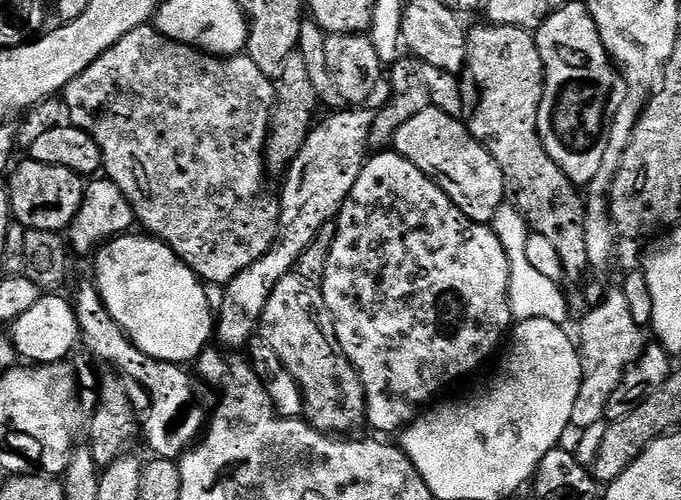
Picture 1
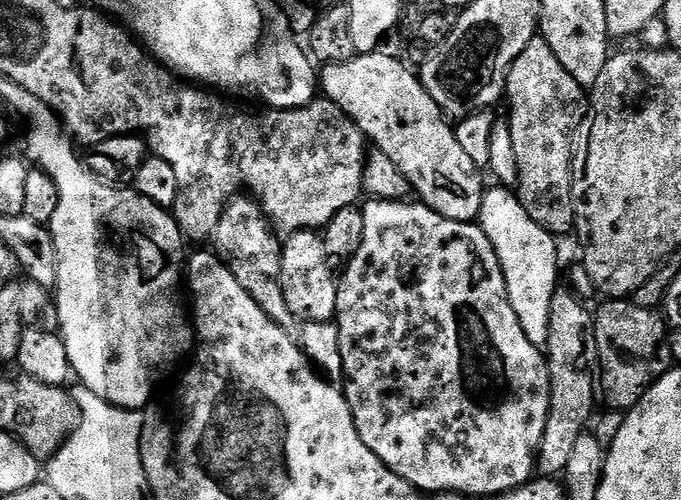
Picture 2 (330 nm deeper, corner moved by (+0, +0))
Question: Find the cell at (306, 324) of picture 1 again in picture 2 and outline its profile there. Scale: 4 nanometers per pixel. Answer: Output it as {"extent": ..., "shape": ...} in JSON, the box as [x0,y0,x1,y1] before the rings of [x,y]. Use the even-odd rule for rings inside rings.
{"extent":[280,231,338,322],"shape":[[[319,231],[293,232],[283,241],[280,249],[282,258],[282,295],[290,314],[300,322],[335,321],[338,306],[338,276],[332,273],[333,265],[326,254],[324,237]]]}

